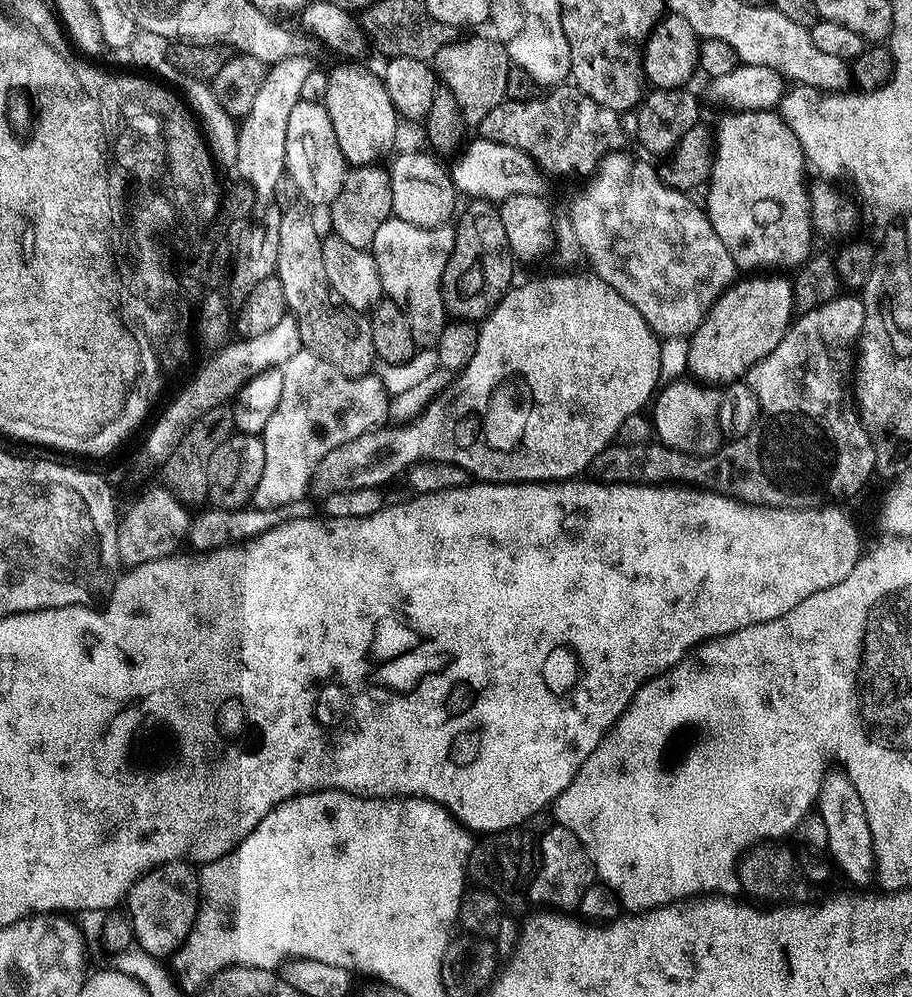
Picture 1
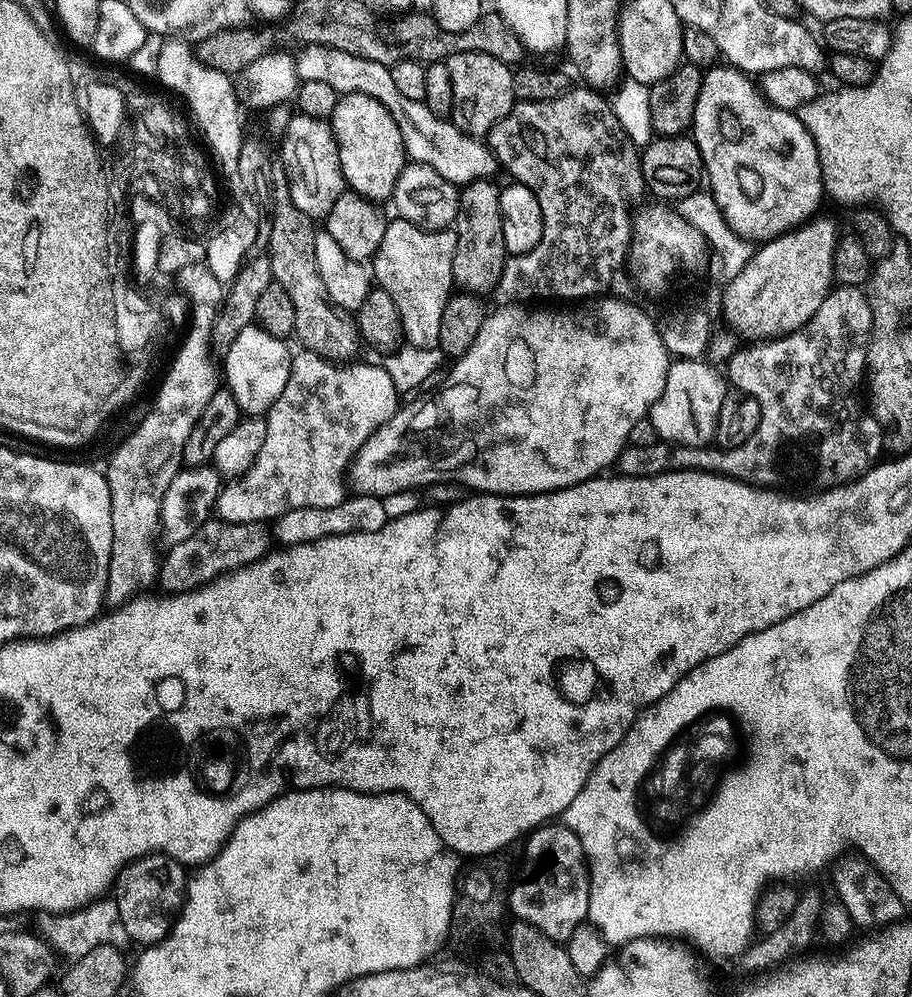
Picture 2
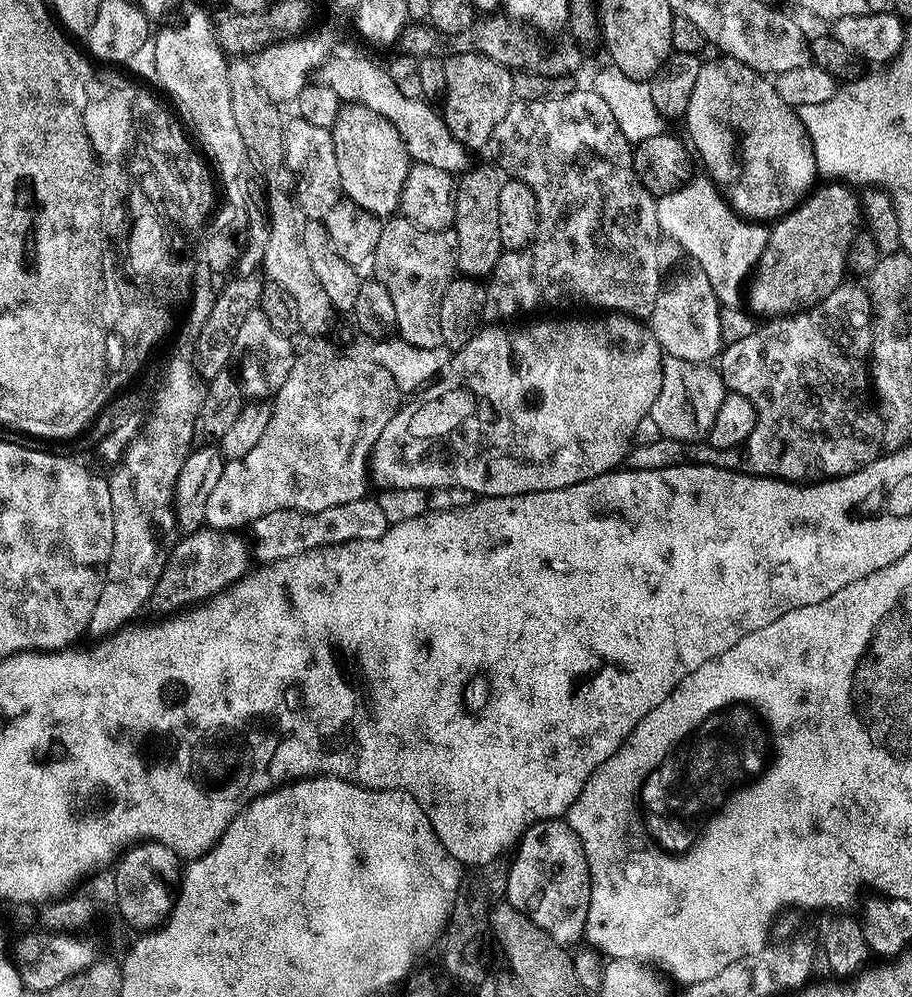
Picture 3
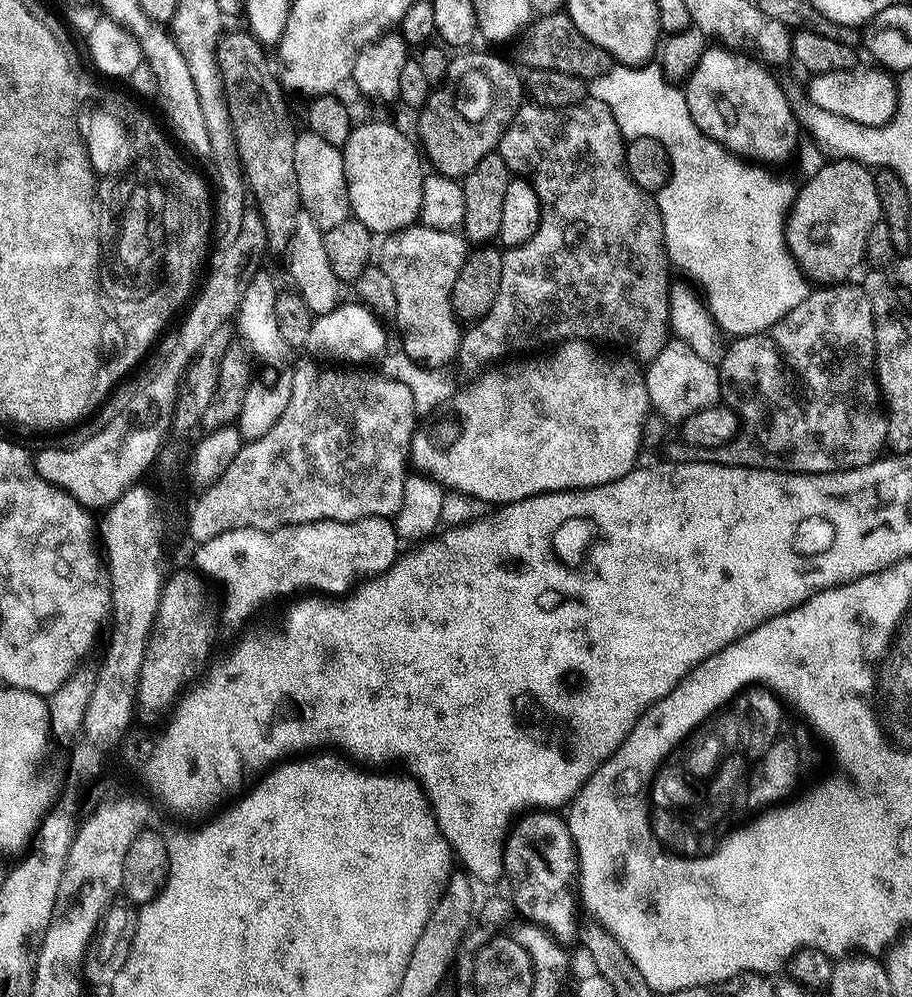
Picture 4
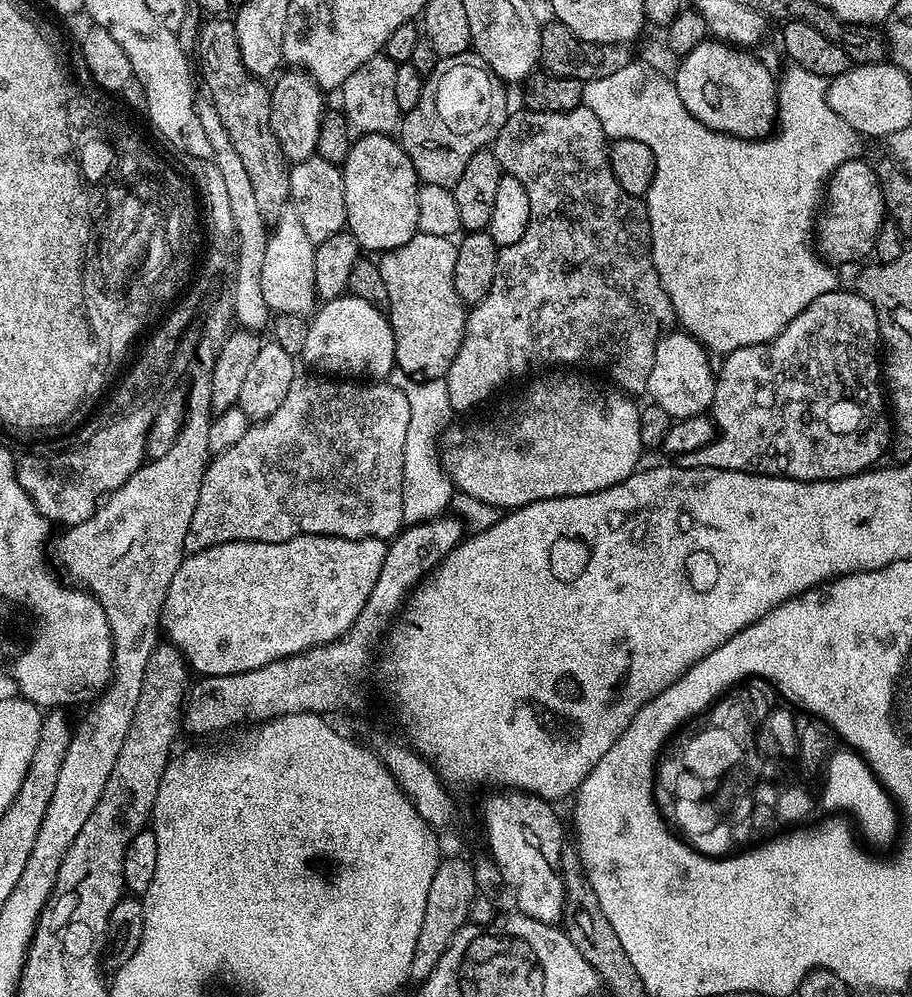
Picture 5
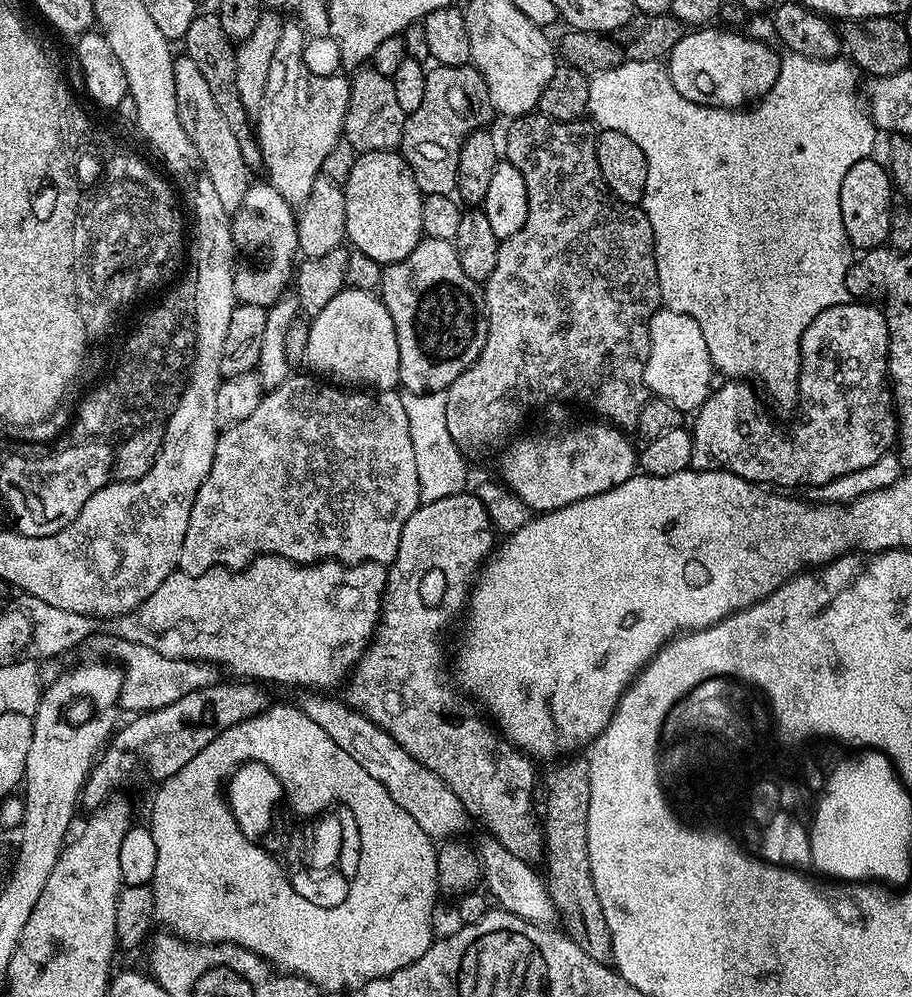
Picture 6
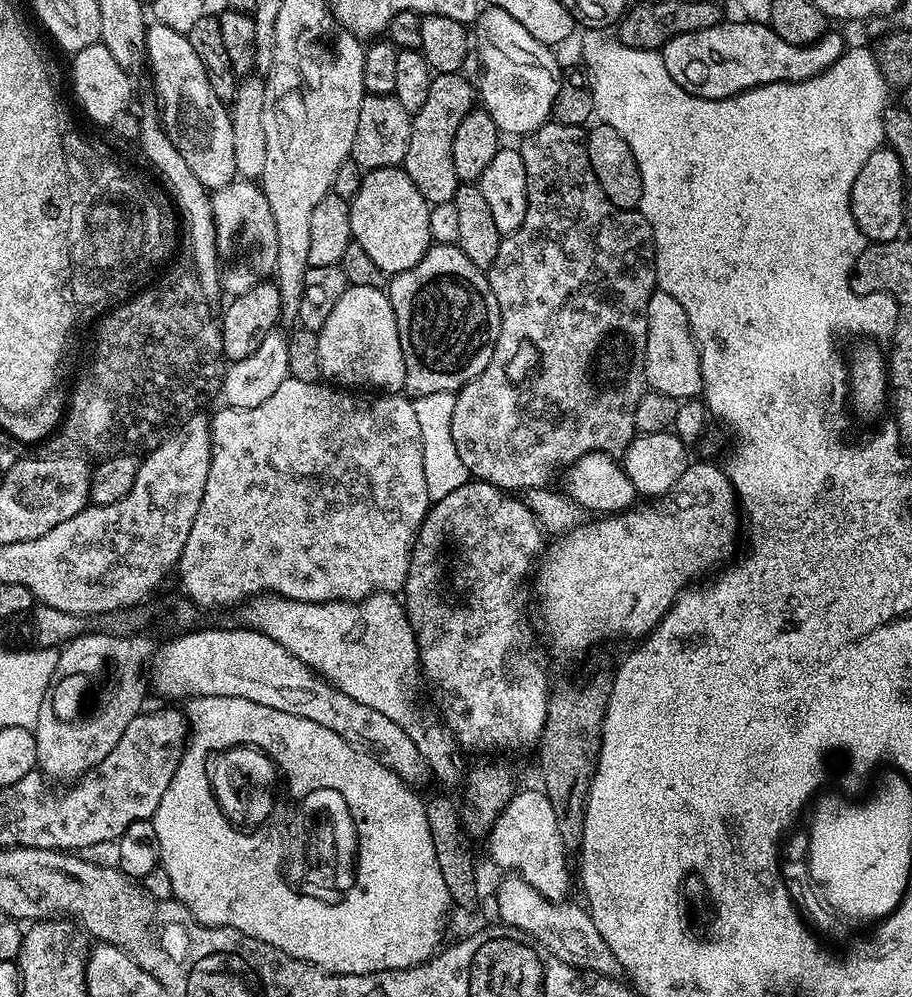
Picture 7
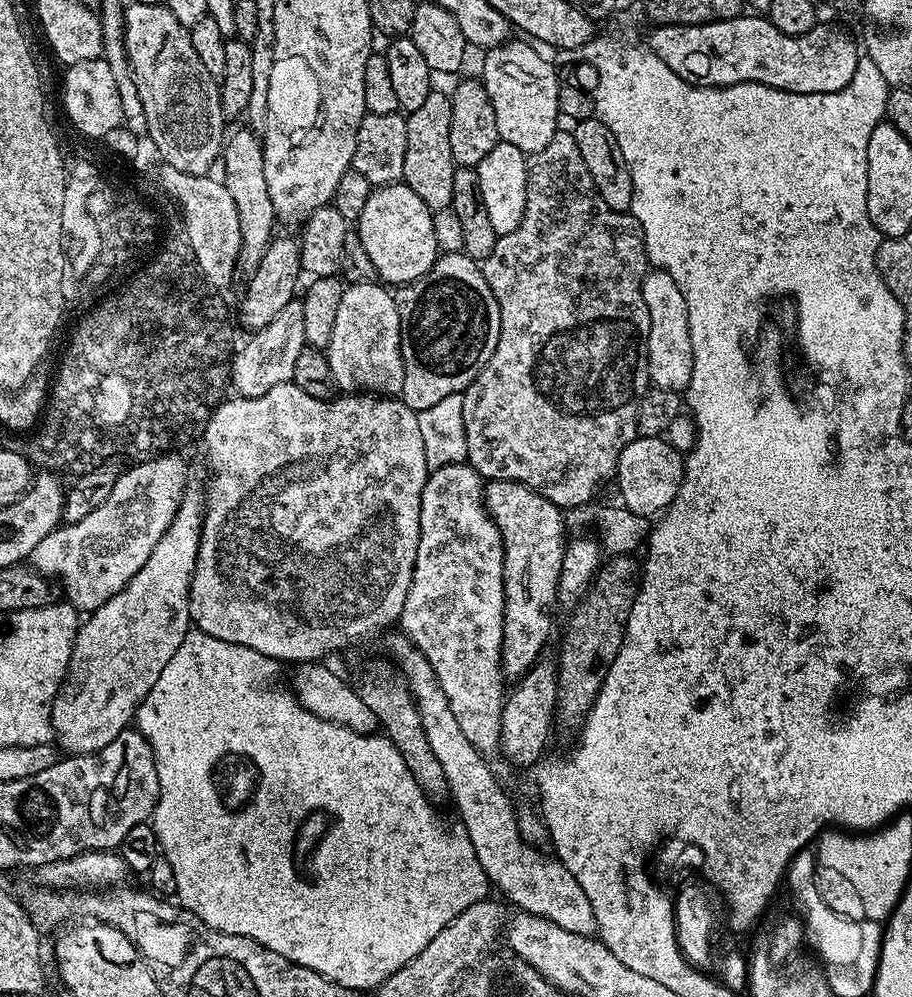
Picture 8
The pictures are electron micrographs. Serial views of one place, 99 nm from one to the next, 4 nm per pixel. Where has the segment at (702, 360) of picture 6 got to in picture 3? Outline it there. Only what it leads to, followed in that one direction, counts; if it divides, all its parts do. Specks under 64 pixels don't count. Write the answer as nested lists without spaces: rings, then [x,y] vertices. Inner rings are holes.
[[[670,355],[663,357],[661,368],[662,384],[658,398],[654,398],[651,423],[656,423],[656,428],[660,431],[657,433],[661,437],[677,442],[699,441],[707,433],[726,394],[723,378],[715,367],[707,363],[695,364]]]

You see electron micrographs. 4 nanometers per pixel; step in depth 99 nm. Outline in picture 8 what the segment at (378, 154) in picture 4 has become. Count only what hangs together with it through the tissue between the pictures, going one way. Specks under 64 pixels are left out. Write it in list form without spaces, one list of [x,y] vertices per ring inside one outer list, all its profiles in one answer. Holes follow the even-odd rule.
[[[397,182],[373,187],[354,230],[362,238],[362,246],[366,246],[366,254],[370,254],[374,262],[376,275],[385,285],[409,284],[434,266],[438,249],[434,242],[432,213],[433,209],[428,208],[408,184]]]

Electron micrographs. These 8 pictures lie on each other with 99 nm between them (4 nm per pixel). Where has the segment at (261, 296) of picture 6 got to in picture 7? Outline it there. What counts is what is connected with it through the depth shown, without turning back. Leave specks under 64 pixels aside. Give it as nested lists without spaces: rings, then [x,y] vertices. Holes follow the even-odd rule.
[[[237,178],[231,184],[221,184],[211,193],[212,209],[214,210],[214,226],[216,227],[216,249],[218,254],[223,258],[220,270],[220,287],[229,297],[238,294],[246,294],[246,290],[250,290],[254,286],[265,283],[275,273],[276,263],[278,262],[278,226],[274,226],[274,214],[270,214],[270,202],[266,202],[266,194],[259,183],[253,182],[248,178]],[[228,236],[236,236],[236,241],[228,248]]]

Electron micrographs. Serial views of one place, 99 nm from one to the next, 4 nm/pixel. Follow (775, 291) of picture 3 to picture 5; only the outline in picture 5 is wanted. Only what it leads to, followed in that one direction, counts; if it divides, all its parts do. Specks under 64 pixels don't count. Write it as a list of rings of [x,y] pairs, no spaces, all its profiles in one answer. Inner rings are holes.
[[[864,158],[848,160],[826,185],[826,203],[814,228],[814,244],[821,256],[833,265],[848,264],[860,260],[873,251],[878,230],[884,225],[886,213],[878,186],[875,167]]]

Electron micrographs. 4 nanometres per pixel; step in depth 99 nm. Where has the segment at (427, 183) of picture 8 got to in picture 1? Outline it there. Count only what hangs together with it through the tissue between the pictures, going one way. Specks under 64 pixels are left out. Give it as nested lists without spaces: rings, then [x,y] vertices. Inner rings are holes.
[[[495,39],[464,40],[453,42],[436,55],[435,71],[443,87],[449,88],[462,110],[465,125],[478,126],[494,106],[503,104],[506,99],[506,78],[510,61],[504,47]]]

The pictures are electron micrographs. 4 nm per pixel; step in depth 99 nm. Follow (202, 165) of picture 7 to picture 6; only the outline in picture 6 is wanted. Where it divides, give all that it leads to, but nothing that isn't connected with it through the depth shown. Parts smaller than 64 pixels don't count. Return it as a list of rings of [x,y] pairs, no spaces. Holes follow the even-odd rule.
[[[180,54],[173,59],[174,82],[178,98],[178,116],[182,118],[186,134],[190,142],[198,150],[204,163],[204,175],[214,182],[214,190],[218,190],[222,206],[230,214],[240,209],[242,198],[246,198],[250,177],[248,163],[242,158],[242,150],[238,150],[238,138],[234,138],[234,130],[228,128],[222,110],[214,106],[214,94],[210,94],[210,85],[202,78],[202,70],[198,70],[198,62],[191,60],[187,54]]]

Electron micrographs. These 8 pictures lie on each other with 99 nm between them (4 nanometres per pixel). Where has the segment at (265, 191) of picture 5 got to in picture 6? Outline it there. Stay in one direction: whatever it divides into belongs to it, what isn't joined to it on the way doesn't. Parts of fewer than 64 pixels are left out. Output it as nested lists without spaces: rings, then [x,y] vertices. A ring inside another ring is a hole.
[[[201,11],[190,22],[190,30],[186,30],[182,41],[183,51],[198,62],[198,70],[202,70],[202,78],[210,85],[210,94],[214,94],[214,106],[222,110],[228,128],[234,130],[234,138],[238,138],[238,150],[242,150],[242,158],[248,163],[249,169],[261,167],[260,141],[257,140],[253,125],[250,123],[250,114],[242,106],[242,98],[238,98],[236,85],[236,50],[233,40],[222,30],[222,22],[218,22],[215,11]]]

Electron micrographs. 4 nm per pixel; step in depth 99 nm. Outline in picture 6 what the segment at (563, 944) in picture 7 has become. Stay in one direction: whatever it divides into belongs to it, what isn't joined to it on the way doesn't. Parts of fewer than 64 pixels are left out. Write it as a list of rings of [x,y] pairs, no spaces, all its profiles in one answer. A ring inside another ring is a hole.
[[[484,834],[478,843],[478,855],[482,865],[482,880],[492,891],[491,899],[496,899],[501,909],[510,914],[518,914],[518,918],[526,918],[531,924],[551,925],[556,920],[558,911],[552,904],[548,886],[543,875],[540,876],[531,868],[528,860],[518,858],[518,854],[510,854],[502,842],[491,834]]]

